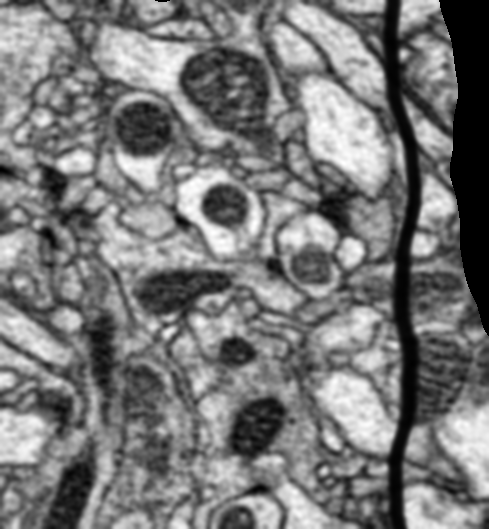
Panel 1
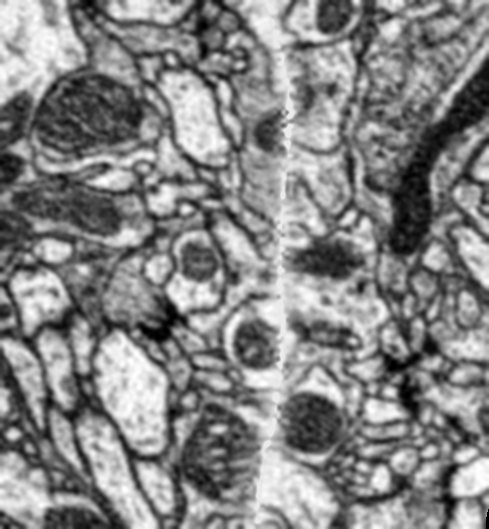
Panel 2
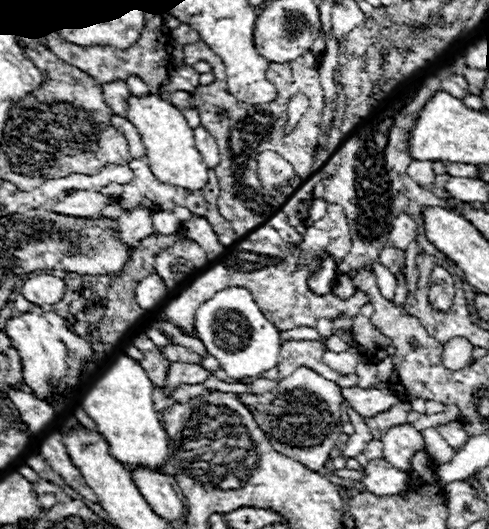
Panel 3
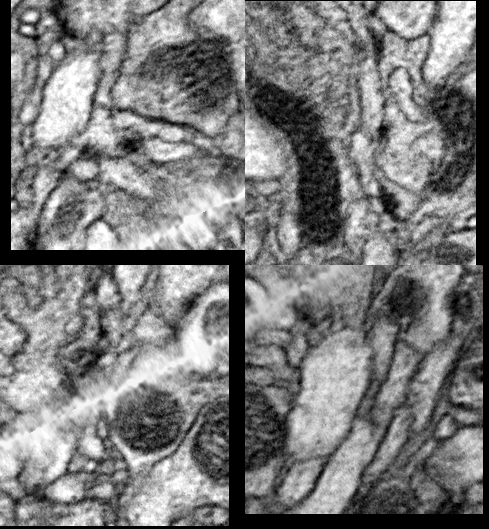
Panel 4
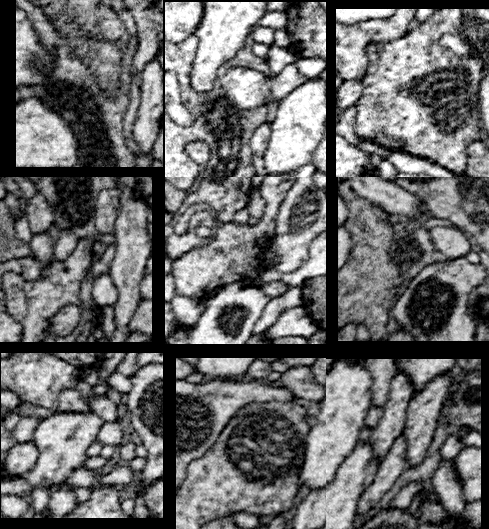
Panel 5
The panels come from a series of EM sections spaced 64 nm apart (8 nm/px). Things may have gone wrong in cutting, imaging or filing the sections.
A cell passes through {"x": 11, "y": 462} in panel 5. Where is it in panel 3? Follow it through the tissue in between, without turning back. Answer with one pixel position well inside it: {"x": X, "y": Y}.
{"x": 440, "y": 452}

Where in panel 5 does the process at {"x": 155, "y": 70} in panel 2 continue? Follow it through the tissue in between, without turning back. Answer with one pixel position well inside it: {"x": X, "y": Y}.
{"x": 347, "y": 96}

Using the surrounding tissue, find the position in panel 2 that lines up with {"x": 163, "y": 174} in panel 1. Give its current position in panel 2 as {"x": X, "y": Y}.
{"x": 300, "y": 373}

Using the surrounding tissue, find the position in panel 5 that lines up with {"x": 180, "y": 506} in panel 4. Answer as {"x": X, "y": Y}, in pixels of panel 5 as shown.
{"x": 209, "y": 509}

